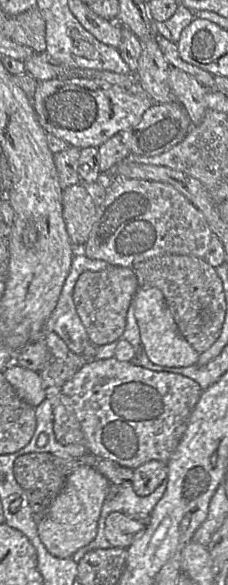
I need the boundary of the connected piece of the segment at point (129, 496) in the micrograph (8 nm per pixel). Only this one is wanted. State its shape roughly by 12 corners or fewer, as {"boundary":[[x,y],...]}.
{"boundary":[[166,482],[148,496],[135,493],[131,483],[118,485],[103,503],[98,526],[112,512],[150,514]]}

